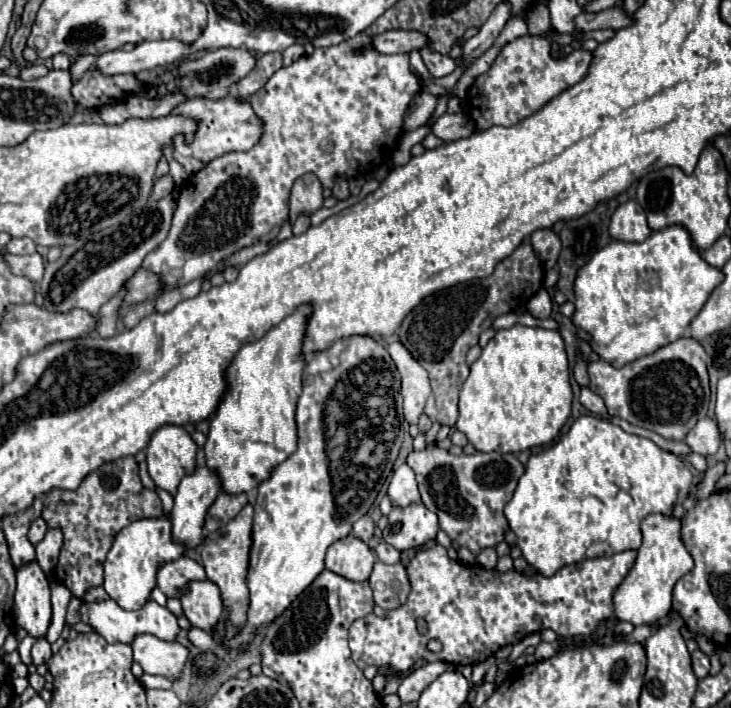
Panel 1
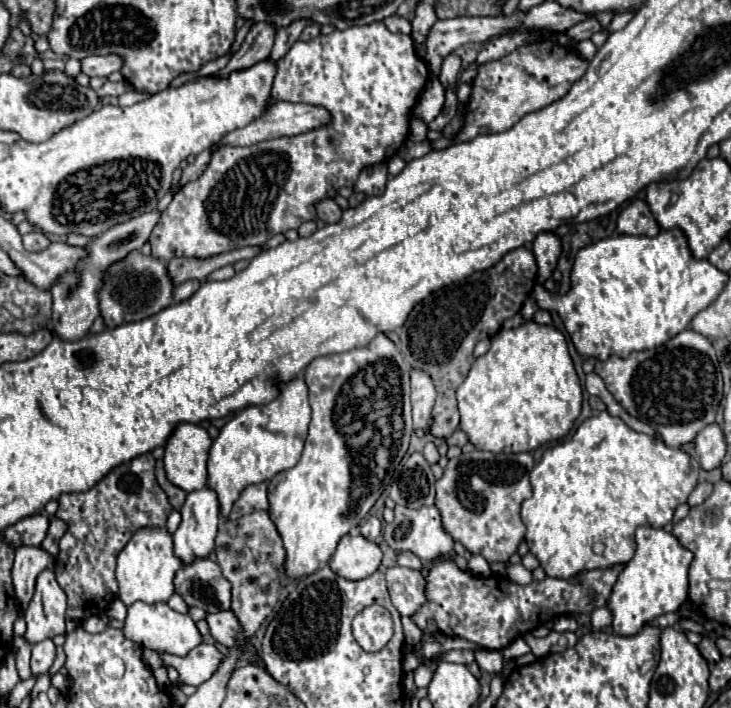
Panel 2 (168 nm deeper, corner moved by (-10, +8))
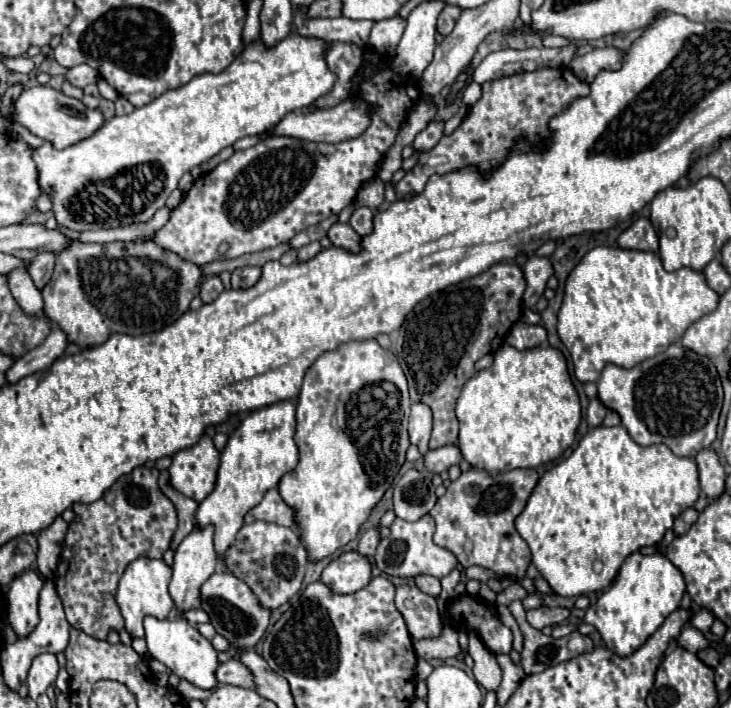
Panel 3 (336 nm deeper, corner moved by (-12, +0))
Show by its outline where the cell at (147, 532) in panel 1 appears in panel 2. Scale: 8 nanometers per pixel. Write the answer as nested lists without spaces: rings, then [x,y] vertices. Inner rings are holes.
[[[142,528],[138,530],[126,548],[118,554],[118,566],[116,566],[116,580],[118,580],[118,596],[126,606],[132,606],[134,602],[142,600],[148,604],[154,602],[168,602],[174,594],[174,574],[182,562],[174,556],[174,544],[172,536],[166,532],[166,528]]]

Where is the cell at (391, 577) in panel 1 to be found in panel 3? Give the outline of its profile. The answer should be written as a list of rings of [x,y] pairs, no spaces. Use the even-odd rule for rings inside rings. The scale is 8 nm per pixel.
[[[412,584],[396,588],[396,608],[404,616],[408,632],[414,640],[432,638],[442,632],[442,620],[438,614],[436,598],[424,594]]]

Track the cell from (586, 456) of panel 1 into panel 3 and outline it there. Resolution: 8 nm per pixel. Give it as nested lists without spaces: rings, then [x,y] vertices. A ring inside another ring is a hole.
[[[596,426],[592,428],[576,446],[576,450],[570,454],[570,458],[558,462],[554,468],[550,468],[536,484],[534,492],[530,494],[528,502],[526,502],[526,508],[522,510],[522,514],[516,518],[516,530],[518,534],[528,542],[530,550],[532,550],[532,562],[534,566],[538,568],[538,572],[546,578],[546,582],[550,584],[550,588],[560,594],[560,596],[582,596],[582,594],[590,594],[590,592],[598,592],[598,590],[606,590],[612,586],[618,570],[620,570],[620,564],[624,562],[624,558],[644,546],[652,546],[656,542],[660,542],[666,534],[666,530],[672,528],[674,524],[674,518],[680,516],[686,508],[694,506],[694,502],[698,500],[698,494],[700,494],[700,482],[698,482],[698,468],[694,464],[694,460],[690,458],[680,458],[680,456],[674,456],[670,448],[666,448],[664,444],[654,444],[654,446],[640,446],[636,444],[624,426],[614,426],[614,428],[608,428],[608,426]]]

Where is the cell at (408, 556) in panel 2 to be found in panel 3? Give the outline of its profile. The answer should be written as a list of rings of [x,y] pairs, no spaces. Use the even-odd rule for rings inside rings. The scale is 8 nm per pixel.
[[[414,576],[414,584],[434,598],[440,594],[440,580],[434,576]]]

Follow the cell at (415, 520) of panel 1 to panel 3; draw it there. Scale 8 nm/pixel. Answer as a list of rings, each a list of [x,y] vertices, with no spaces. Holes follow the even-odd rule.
[[[422,516],[416,522],[406,522],[406,520],[396,518],[394,524],[390,526],[390,530],[392,530],[392,534],[388,538],[380,540],[376,556],[374,556],[376,566],[382,572],[386,572],[390,576],[400,576],[400,578],[414,578],[418,574],[430,574],[436,578],[444,578],[456,568],[456,564],[458,564],[456,556],[450,550],[444,550],[432,542],[432,536],[436,530],[432,516]]]

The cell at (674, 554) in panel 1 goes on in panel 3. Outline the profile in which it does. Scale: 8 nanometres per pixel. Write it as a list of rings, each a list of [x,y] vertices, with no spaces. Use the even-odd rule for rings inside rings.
[[[634,552],[624,560],[610,590],[586,610],[584,622],[592,624],[600,632],[602,640],[614,654],[628,656],[638,650],[648,636],[654,634],[658,626],[680,606],[684,592],[686,582],[682,572],[664,554]]]

